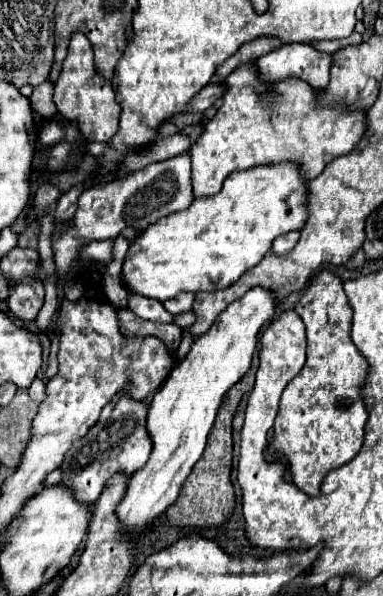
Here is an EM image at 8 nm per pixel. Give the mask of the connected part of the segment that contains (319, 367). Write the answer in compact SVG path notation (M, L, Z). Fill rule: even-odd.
M327 269L319 271L307 285L305 293L299 297L295 311L301 315L301 319L307 327L307 361L305 361L305 367L299 371L299 375L285 387L283 395L281 395L279 413L277 413L277 419L273 425L275 437L269 443L269 453L281 455L287 461L291 481L307 495L315 495L315 493L319 493L319 485L321 485L325 473L351 461L363 445L367 409L361 401L361 385L365 381L367 365L365 365L365 357L355 349L355 345L351 341L351 335L349 335L351 307L347 305L343 281L337 275L333 275Z

